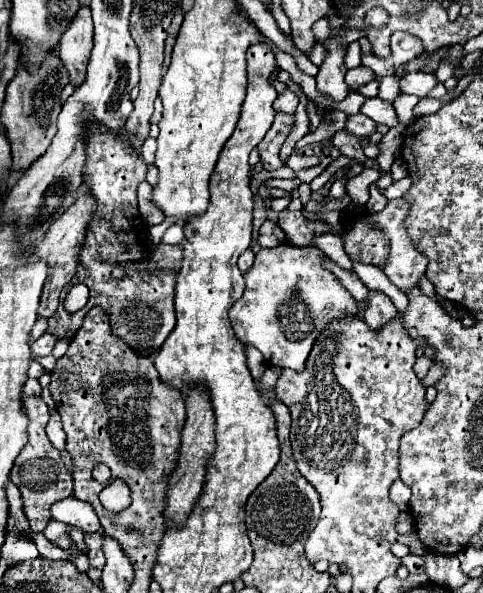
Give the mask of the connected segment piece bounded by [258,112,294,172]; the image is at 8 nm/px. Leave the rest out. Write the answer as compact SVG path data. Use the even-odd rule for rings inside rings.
M278 112L276 118L274 118L272 128L268 130L268 134L266 134L266 136L262 138L262 142L258 144L258 152L260 152L260 160L262 160L264 170L272 172L272 170L278 170L280 166L284 166L284 162L282 162L280 156L278 156L278 152L280 152L282 142L284 142L286 136L290 134L292 122L294 122L294 116L288 116L288 114Z

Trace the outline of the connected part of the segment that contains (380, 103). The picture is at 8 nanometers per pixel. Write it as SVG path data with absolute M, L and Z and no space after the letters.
M370 98L370 100L366 100L360 112L362 112L364 116L372 118L372 120L378 122L378 124L386 124L386 126L398 126L398 124L400 124L398 114L396 114L392 102L386 102L386 100L380 100L380 98Z

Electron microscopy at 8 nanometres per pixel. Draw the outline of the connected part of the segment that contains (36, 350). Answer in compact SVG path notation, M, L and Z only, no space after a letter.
M45 332L31 344L32 353L37 357L47 356L52 352L56 342L57 338L54 335Z

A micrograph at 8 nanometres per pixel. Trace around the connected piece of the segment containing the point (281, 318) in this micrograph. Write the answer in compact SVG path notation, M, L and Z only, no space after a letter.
M280 244L276 248L262 248L256 254L256 260L248 272L244 272L246 278L246 290L240 300L230 308L230 322L240 342L256 346L266 364L278 366L278 368L292 368L296 372L302 372L308 360L308 354L312 350L314 340L324 330L328 322L334 318L340 318L344 314L358 312L358 302L350 296L350 292L338 282L338 278L320 266L320 260L324 258L324 252L318 248L296 248L290 244Z

